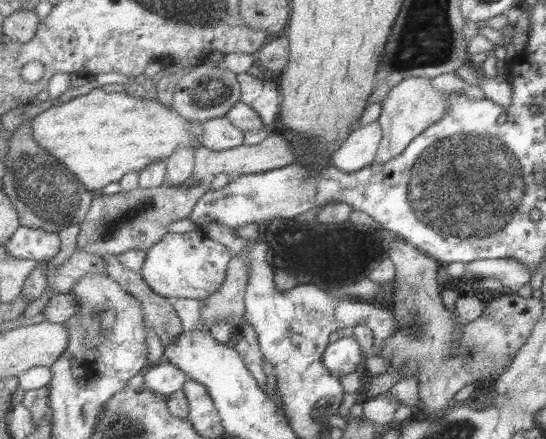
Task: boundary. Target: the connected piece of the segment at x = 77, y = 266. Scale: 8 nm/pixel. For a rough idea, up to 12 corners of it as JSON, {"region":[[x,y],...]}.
{"region":[[78,247],[63,265],[49,264],[49,286],[73,291],[87,275],[108,275],[103,256]]}

